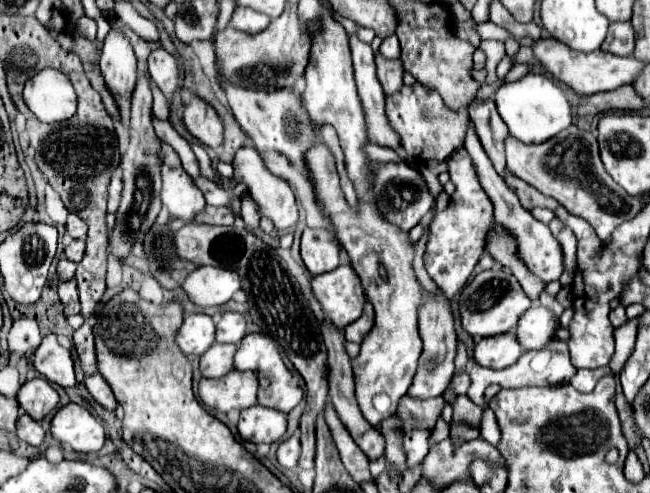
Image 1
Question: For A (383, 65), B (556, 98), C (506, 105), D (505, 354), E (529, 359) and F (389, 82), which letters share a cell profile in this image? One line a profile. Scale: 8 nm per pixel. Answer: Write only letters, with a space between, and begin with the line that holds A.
A F
B C
D
E

